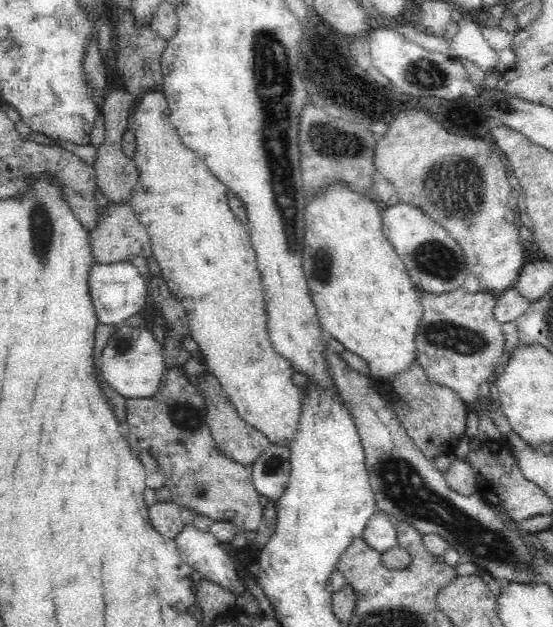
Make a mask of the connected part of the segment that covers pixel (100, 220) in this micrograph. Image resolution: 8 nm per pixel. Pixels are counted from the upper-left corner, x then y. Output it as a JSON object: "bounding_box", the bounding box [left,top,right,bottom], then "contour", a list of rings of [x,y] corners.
{"bounding_box":[91,200,155,264],"contour":[[[131,200],[127,202],[107,202],[97,212],[97,224],[91,232],[93,240],[93,254],[97,264],[115,264],[115,262],[131,262],[133,258],[155,258],[153,254],[153,242],[145,230],[145,226],[135,218]]]}

